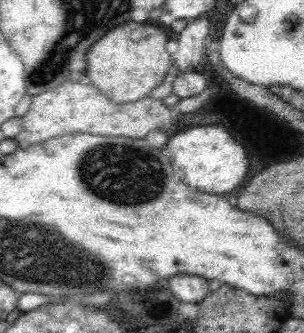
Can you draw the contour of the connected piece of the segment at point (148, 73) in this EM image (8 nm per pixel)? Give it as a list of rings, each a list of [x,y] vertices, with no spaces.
[[[133,20],[127,21],[114,29],[111,29],[102,41],[88,51],[86,73],[94,84],[104,95],[115,104],[127,104],[138,101],[149,95],[150,91],[164,83],[166,75],[170,68],[175,65],[173,55],[168,54],[167,51],[168,34],[161,28],[150,23],[139,23]]]

